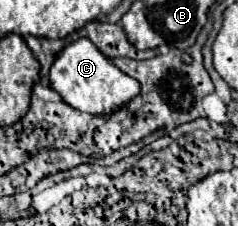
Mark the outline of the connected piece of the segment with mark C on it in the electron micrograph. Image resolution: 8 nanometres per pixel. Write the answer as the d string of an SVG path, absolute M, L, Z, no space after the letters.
M79 39L57 55L51 67L51 87L67 105L91 115L111 115L141 91L139 81L117 69L89 39Z

